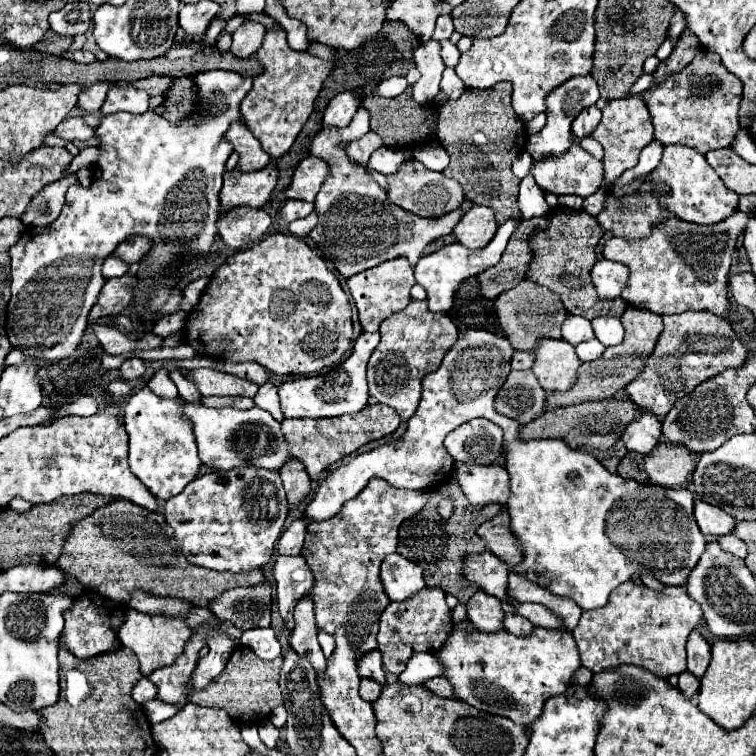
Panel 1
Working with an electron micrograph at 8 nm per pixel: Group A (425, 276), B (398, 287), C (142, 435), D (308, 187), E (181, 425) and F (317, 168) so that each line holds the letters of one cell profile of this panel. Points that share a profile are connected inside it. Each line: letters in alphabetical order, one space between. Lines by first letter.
A
B
C E
D F

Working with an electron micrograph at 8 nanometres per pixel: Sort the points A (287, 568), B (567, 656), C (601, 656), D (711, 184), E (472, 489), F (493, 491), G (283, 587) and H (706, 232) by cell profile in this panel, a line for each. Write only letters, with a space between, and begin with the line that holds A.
A G
B
C
D
E F
H

